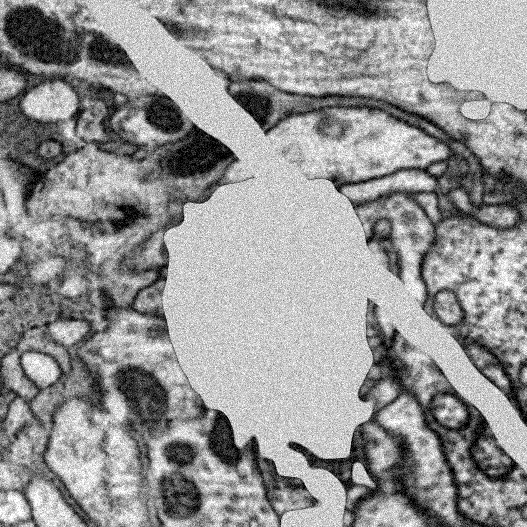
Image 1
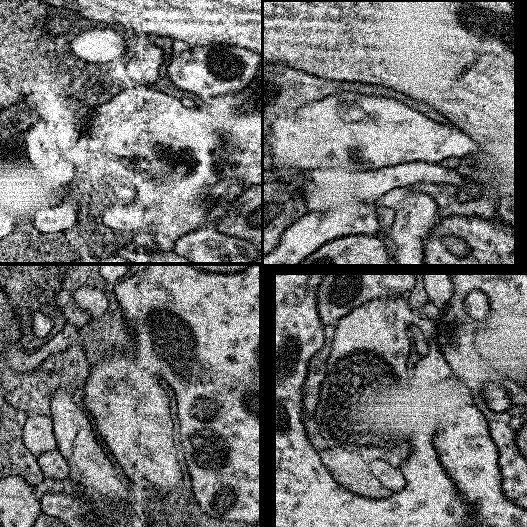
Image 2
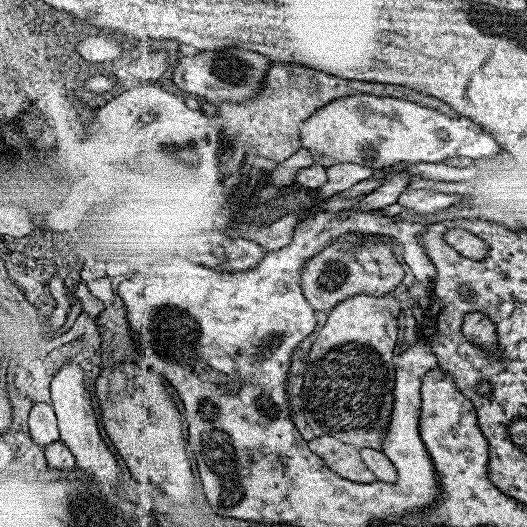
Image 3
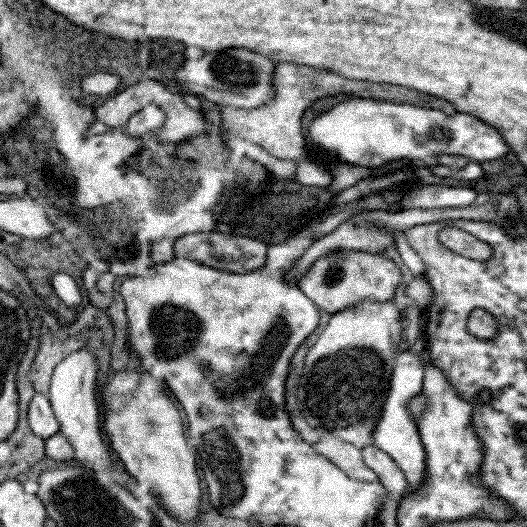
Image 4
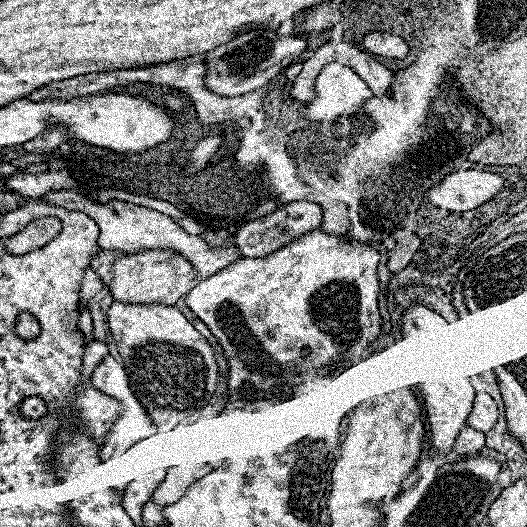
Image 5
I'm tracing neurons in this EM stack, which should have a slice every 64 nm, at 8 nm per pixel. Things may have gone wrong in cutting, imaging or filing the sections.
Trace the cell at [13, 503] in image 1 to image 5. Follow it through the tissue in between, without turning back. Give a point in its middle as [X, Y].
[484, 414]

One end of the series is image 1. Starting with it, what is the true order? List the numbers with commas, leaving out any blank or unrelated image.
1, 2, 3, 4, 5

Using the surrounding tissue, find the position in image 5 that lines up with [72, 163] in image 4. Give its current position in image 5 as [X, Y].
[421, 131]

